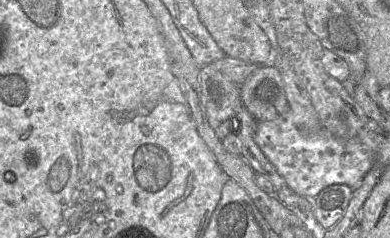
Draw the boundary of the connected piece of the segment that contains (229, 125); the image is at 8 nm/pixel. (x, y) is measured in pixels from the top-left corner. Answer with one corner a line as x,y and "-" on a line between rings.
213,63
200,68
198,82
209,125
218,139
237,133
238,114
244,107
240,86
227,79

